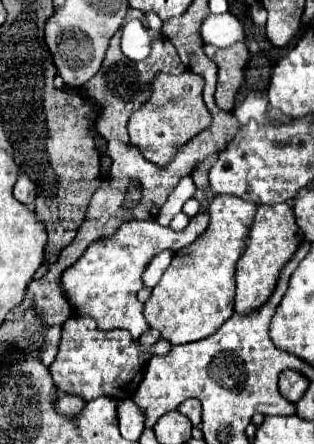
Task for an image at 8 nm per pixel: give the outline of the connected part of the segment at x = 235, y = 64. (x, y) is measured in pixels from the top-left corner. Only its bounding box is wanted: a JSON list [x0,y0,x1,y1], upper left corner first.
[204,43,248,111]

